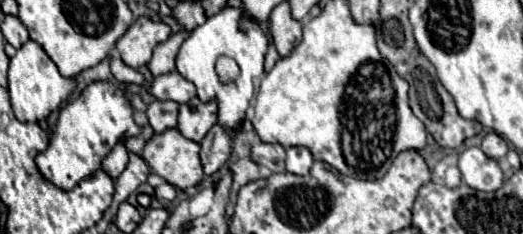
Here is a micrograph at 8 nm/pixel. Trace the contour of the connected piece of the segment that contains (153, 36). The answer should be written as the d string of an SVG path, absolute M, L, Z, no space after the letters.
M139 17L117 41L117 49L125 65L139 69L151 61L155 45L167 41L169 35L171 35L169 25L155 23L147 17Z

